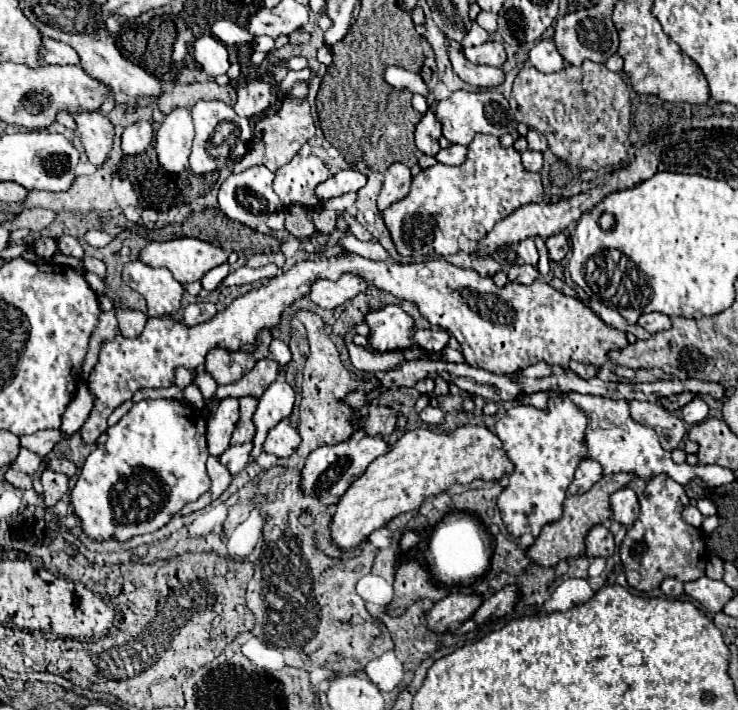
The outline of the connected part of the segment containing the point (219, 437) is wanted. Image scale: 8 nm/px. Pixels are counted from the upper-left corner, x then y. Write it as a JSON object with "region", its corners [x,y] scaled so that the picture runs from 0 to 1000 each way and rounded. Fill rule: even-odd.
{"region":[[[304,561],[295,569],[295,575],[287,583],[287,589],[282,592],[282,603],[279,603],[282,634],[287,642],[298,642],[309,634],[306,625],[312,625],[312,614],[317,608],[322,586],[325,586],[325,575],[322,575],[320,561]]]}

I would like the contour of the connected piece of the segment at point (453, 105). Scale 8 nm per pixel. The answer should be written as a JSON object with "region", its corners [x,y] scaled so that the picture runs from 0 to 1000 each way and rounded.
{"region":[[[621,127],[607,141],[593,144],[591,163],[599,172],[602,194],[607,194],[612,203],[626,203],[626,206],[634,206],[642,197],[642,192],[650,186],[680,192],[680,189],[694,189],[702,177],[702,172],[696,169],[696,161],[691,161],[688,141],[672,127],[656,127],[656,130]]]}

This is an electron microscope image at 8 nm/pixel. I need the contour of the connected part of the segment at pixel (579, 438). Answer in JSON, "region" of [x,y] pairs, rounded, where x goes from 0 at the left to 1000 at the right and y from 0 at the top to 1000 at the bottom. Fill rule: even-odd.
{"region":[[[745,563],[743,580],[724,577],[713,569],[696,569],[672,597],[672,614],[683,623],[683,634],[696,651],[696,665],[688,668],[688,687],[675,701],[675,715],[691,755],[705,758],[718,749],[729,755],[737,738],[753,735],[762,727],[767,687],[778,676],[778,662],[789,645],[797,645],[791,625],[794,583],[772,563]]]}

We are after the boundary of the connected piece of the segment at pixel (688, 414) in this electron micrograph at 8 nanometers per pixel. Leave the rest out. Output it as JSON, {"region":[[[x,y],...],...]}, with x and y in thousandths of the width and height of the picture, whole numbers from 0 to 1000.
{"region":[[[943,558],[940,563],[935,563],[935,566],[924,575],[924,592],[927,592],[930,597],[935,597],[935,600],[951,594],[957,586],[959,586],[959,572],[957,572],[957,566],[954,566],[951,561],[946,561],[946,558]]]}

